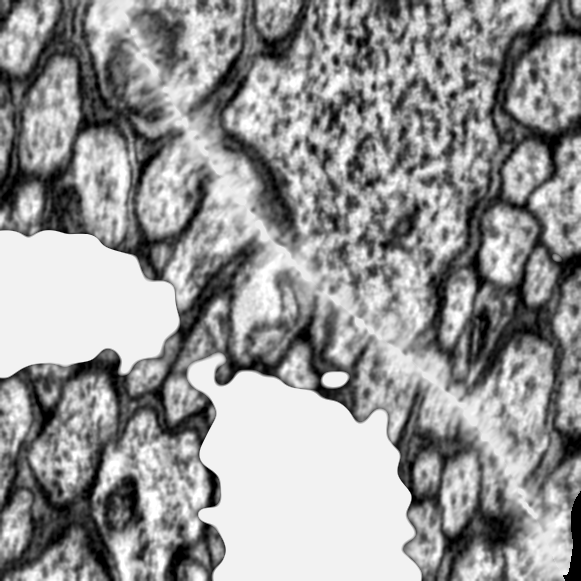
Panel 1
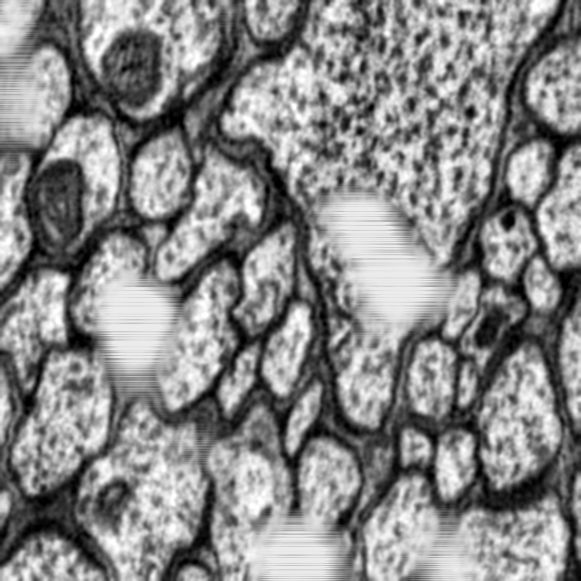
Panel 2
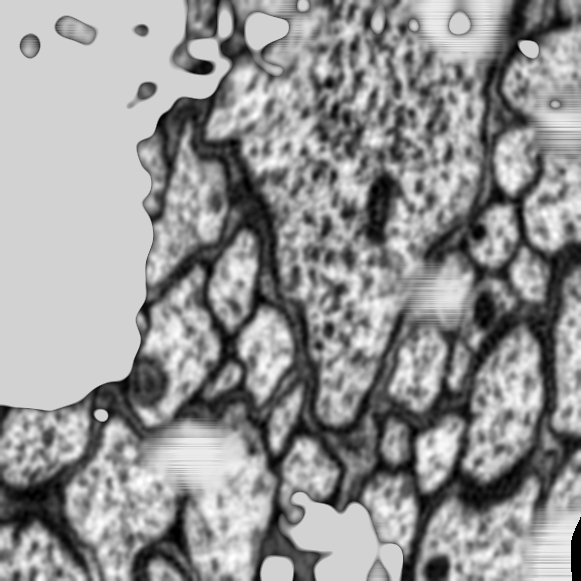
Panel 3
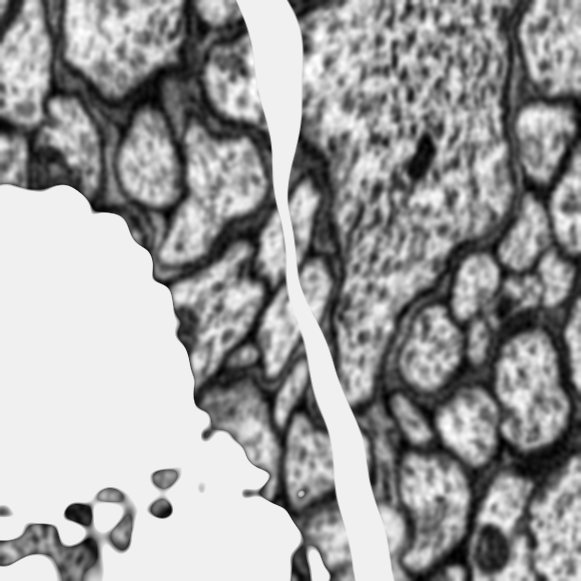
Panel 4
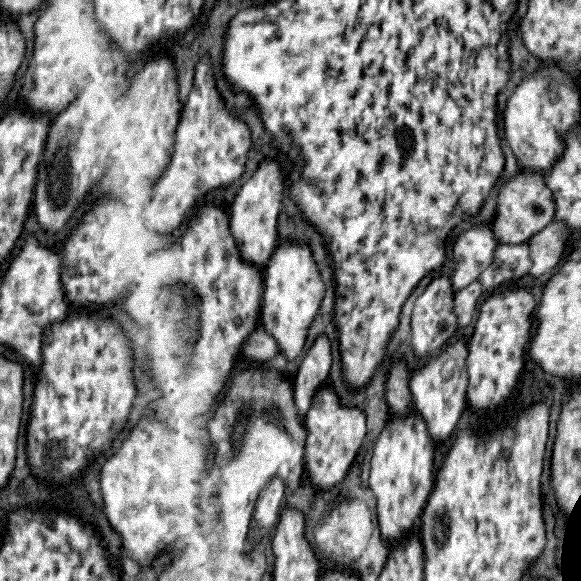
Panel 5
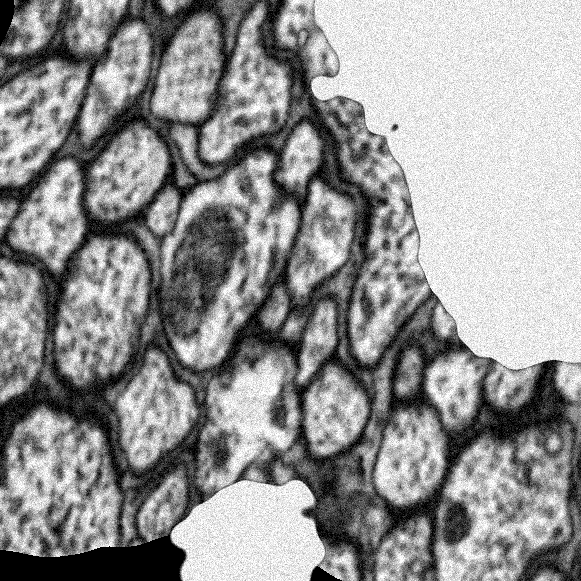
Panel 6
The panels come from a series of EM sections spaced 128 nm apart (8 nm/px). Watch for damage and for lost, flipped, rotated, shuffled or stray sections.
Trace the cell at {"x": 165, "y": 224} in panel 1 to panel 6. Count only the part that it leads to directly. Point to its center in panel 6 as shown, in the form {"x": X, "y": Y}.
{"x": 191, "y": 65}

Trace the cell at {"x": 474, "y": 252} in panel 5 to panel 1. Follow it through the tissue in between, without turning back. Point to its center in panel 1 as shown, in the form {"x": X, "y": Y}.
{"x": 461, "y": 288}

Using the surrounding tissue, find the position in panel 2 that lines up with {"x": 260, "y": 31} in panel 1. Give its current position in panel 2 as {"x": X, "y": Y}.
{"x": 256, "y": 39}

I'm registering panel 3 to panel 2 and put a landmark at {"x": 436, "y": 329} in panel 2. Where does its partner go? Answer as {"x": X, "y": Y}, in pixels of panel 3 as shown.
{"x": 424, "y": 332}

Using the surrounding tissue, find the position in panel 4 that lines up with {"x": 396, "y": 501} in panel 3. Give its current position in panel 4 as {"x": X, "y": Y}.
{"x": 444, "y": 494}

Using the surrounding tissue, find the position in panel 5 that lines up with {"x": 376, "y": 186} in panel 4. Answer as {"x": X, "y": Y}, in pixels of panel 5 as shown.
{"x": 356, "y": 184}

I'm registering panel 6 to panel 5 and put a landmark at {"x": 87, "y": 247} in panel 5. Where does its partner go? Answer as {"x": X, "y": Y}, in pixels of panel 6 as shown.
{"x": 118, "y": 173}

